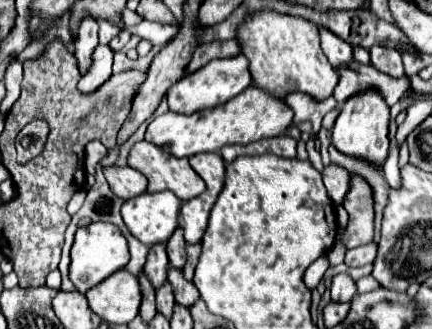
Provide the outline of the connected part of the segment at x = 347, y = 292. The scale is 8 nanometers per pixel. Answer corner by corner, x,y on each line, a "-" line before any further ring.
341,273
341,275
333,277
333,285
331,285
331,299
333,301
337,301
337,303
351,301
355,293
357,293
355,281
347,273

